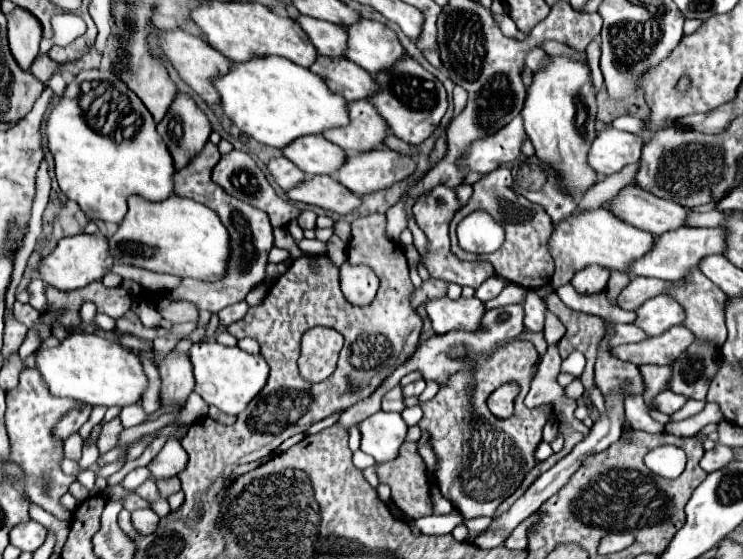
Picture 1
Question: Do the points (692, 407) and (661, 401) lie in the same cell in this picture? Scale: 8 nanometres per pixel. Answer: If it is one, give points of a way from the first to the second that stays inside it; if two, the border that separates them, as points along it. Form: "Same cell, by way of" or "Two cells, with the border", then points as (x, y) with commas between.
Two cells, with the border (670, 416), (673, 413), (675, 413), (675, 411), (681, 410), (683, 408), (683, 405), (685, 405), (685, 403), (688, 400)

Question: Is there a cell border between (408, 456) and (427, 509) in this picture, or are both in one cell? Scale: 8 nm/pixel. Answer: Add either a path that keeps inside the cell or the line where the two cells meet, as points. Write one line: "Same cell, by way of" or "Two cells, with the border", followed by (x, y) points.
Same cell, by way of (419, 492)

